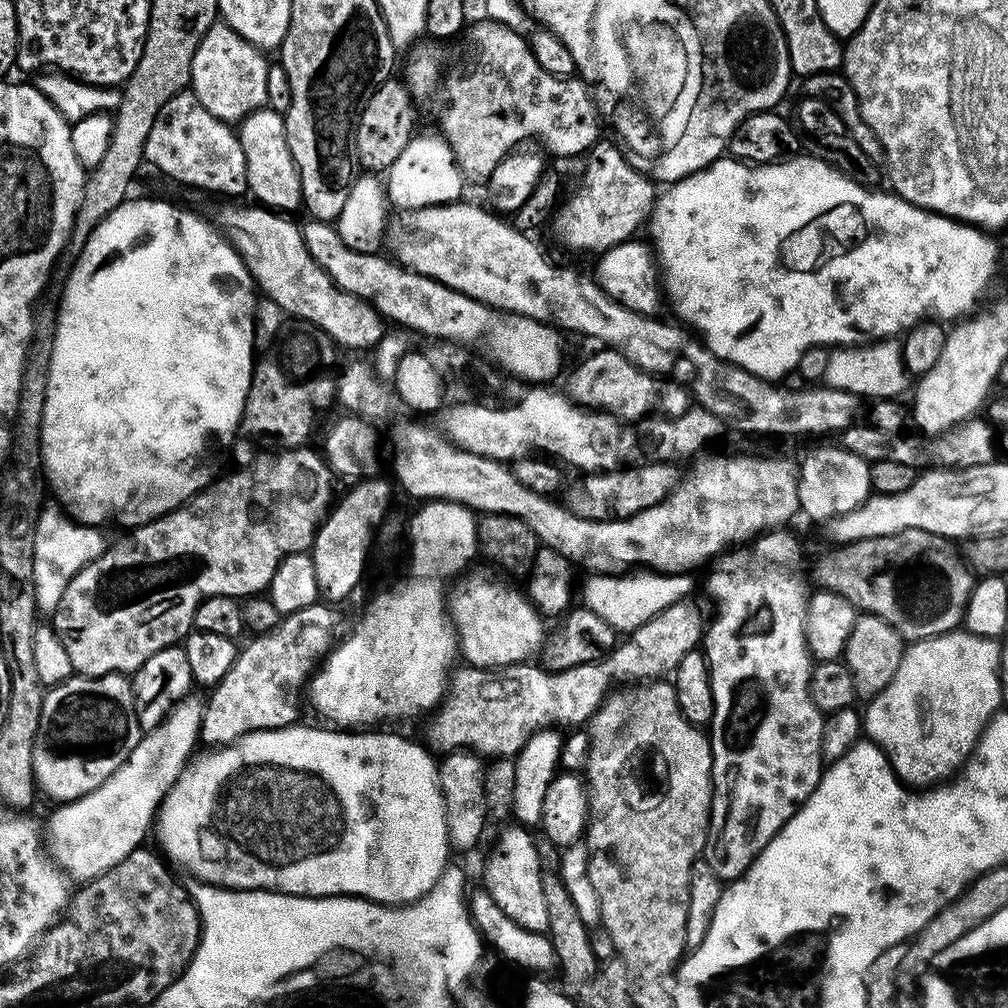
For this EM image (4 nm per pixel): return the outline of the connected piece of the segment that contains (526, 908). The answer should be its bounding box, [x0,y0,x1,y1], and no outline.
[483,826,548,933]

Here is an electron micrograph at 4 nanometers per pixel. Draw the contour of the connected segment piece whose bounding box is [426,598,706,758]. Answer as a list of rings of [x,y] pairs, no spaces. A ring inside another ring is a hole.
[[[685,598],[680,600],[677,604],[672,604],[666,610],[662,610],[657,616],[650,618],[650,622],[646,622],[641,628],[634,629],[627,638],[621,639],[616,647],[612,649],[609,656],[604,657],[604,659],[599,660],[594,664],[583,664],[582,666],[576,666],[565,672],[549,672],[547,668],[536,662],[508,664],[505,668],[498,668],[495,670],[474,668],[471,666],[463,666],[464,668],[457,667],[450,677],[448,691],[444,699],[440,701],[440,707],[431,713],[430,719],[432,719],[432,721],[428,724],[428,740],[426,739],[427,747],[440,754],[447,754],[457,750],[471,750],[484,758],[512,758],[515,757],[516,753],[522,750],[522,746],[528,741],[529,736],[535,735],[536,732],[541,732],[544,728],[561,726],[560,724],[572,724],[568,726],[587,725],[589,721],[591,721],[592,715],[598,711],[601,704],[608,699],[610,693],[617,686],[628,686],[633,682],[659,681],[661,678],[667,677],[664,676],[667,672],[668,675],[675,673],[676,667],[680,665],[682,658],[686,658],[686,654],[697,651],[697,649],[701,647],[702,641],[706,635],[706,619],[704,620],[703,614],[700,613],[699,606],[691,604],[690,601],[691,599]]]

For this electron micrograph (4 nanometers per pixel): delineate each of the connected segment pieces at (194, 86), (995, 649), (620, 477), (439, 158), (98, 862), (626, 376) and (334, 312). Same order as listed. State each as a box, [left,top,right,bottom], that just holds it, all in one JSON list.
[[190,23,269,122],[863,630,1002,790],[562,462,677,520],[386,135,464,210],[46,694,205,882],[566,346,693,422],[215,202,386,348]]

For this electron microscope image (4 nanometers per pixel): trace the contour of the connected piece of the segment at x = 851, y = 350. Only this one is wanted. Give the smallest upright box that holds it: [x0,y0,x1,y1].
[823,339,910,398]

